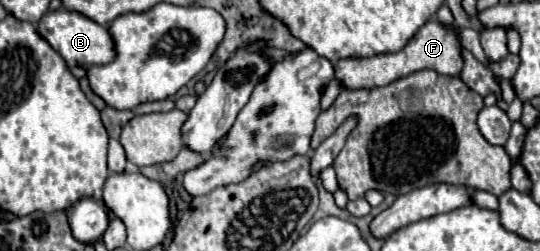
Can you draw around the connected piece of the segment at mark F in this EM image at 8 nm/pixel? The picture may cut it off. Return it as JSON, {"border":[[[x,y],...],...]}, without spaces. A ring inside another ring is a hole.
{"border":[[[436,19],[424,23],[418,33],[406,43],[404,49],[396,53],[382,53],[366,59],[340,59],[334,63],[334,79],[342,83],[344,89],[374,89],[390,85],[396,79],[402,79],[420,69],[432,69],[440,75],[460,75],[462,57],[460,57],[460,41],[454,31],[440,25]]]}

